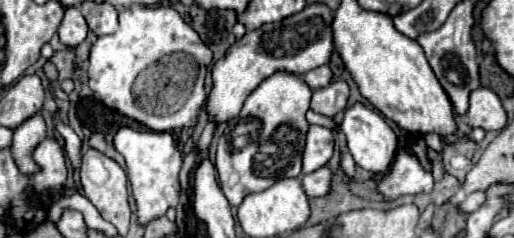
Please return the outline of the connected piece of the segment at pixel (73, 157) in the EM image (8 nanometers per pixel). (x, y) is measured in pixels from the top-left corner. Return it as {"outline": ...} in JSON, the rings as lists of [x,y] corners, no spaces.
{"outline":[[[62,122],[56,124],[56,130],[62,134],[62,138],[66,142],[66,154],[68,154],[68,160],[70,160],[72,168],[80,170],[80,164],[82,164],[82,142],[80,142],[78,134],[68,124],[62,124]]]}

